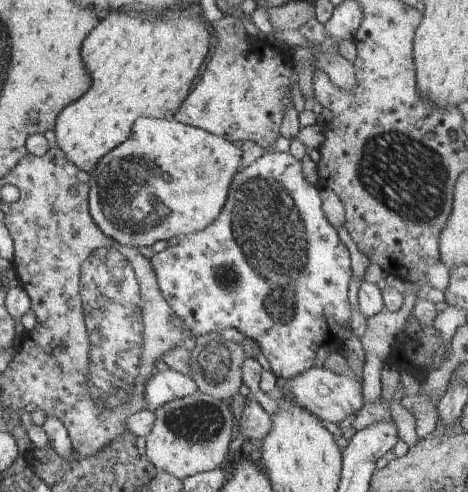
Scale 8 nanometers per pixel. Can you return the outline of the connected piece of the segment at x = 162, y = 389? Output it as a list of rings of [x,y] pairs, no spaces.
[[[170,368],[157,370],[144,384],[144,402],[146,409],[155,411],[172,400],[192,396],[196,391],[195,380],[189,376]]]

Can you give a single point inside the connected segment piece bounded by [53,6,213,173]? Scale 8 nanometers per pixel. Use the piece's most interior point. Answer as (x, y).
(140, 67)

